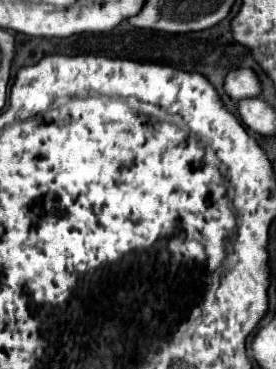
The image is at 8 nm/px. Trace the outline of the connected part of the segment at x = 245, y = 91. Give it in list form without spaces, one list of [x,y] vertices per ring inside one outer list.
[[[239,68],[239,70],[229,70],[223,82],[223,88],[227,92],[227,96],[231,98],[249,98],[249,96],[257,96],[259,94],[259,80],[253,74],[253,70],[247,68]]]

